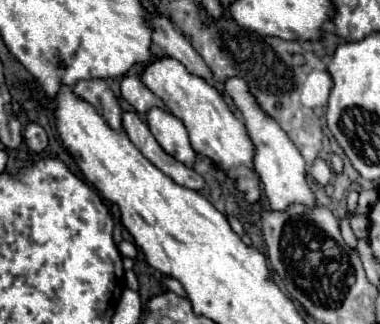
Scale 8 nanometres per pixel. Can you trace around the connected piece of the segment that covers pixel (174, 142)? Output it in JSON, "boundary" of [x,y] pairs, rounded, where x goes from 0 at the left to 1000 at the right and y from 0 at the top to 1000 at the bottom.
{"boundary":[[[397,336],[387,355],[387,386],[434,472],[455,478],[482,509],[508,515],[513,466],[503,460],[492,398],[455,349],[424,343],[424,336]]]}

